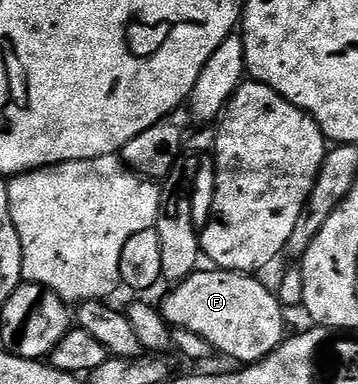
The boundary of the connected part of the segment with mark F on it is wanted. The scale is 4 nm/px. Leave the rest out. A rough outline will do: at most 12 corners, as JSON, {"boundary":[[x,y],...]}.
{"boundary":[[197,270],[159,305],[237,365],[286,338],[255,275]]}

